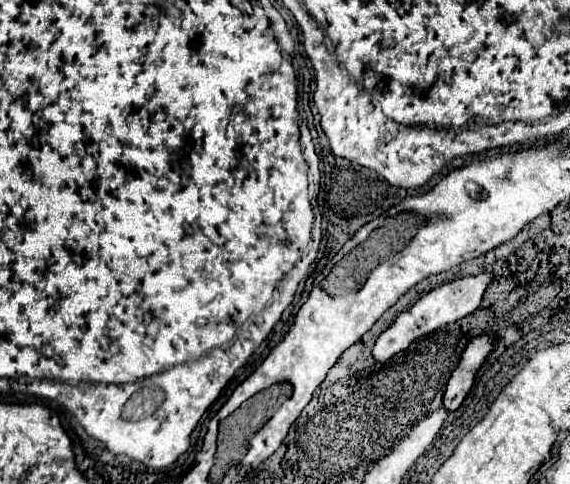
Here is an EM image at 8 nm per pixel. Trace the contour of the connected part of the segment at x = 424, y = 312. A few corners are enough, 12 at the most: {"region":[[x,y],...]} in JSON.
{"region":[[491,274],[421,296],[373,346],[385,364],[417,338],[475,312]]}

